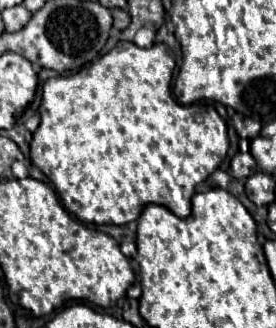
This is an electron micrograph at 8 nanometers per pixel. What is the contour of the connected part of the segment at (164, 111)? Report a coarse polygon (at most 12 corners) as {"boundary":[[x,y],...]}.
{"boundary":[[167,44],[49,78],[31,162],[87,224],[191,214],[229,150]]}

